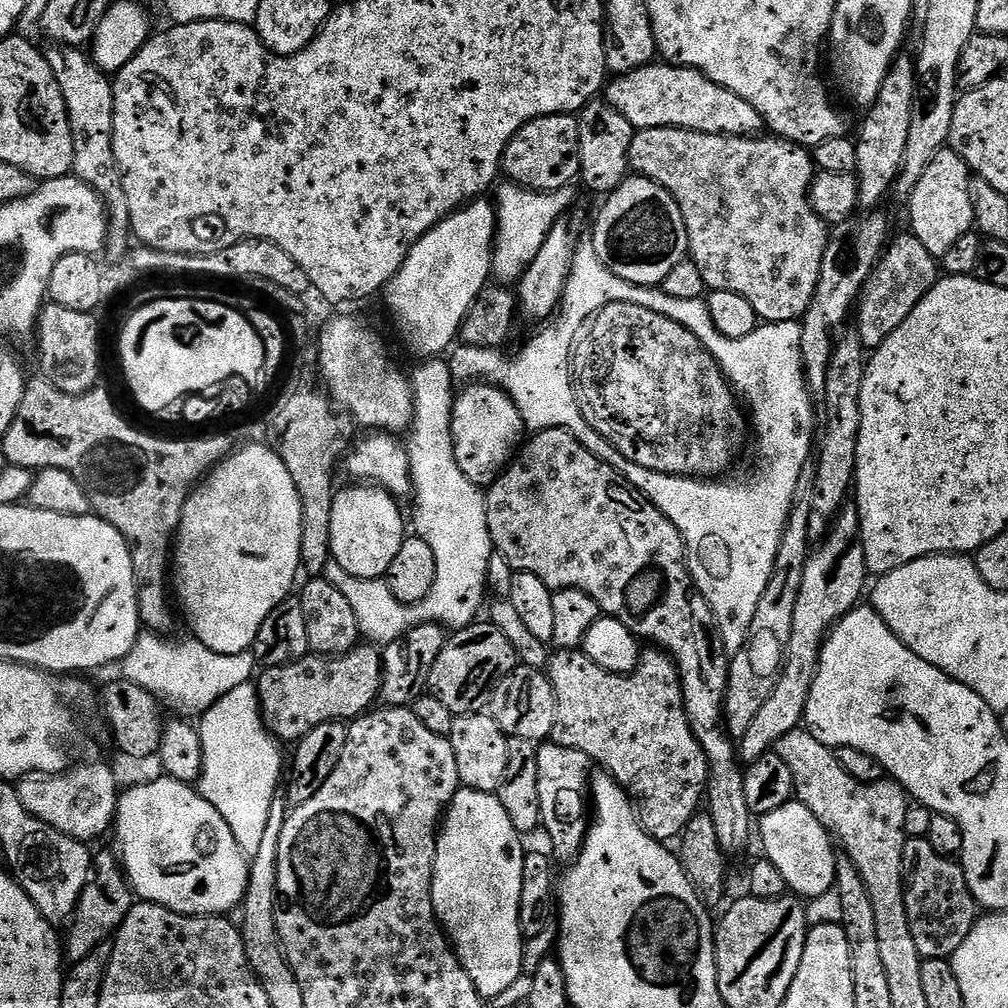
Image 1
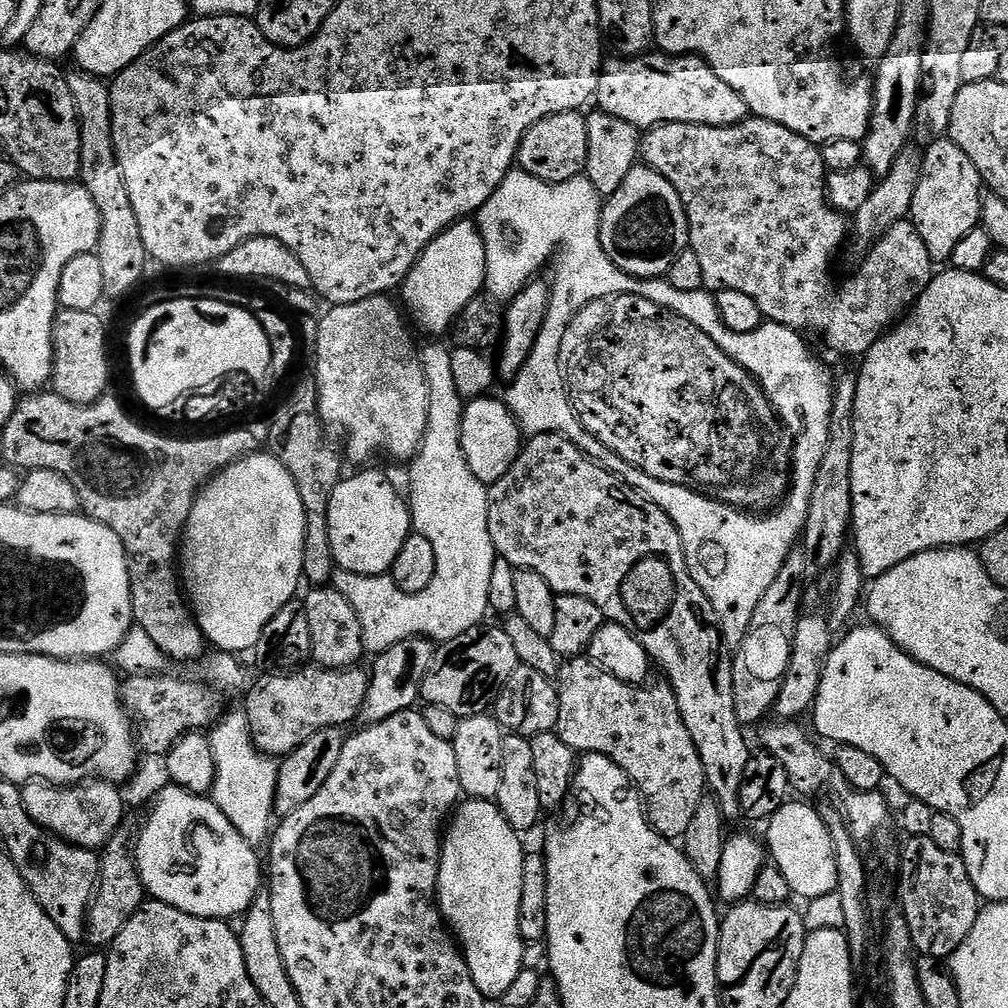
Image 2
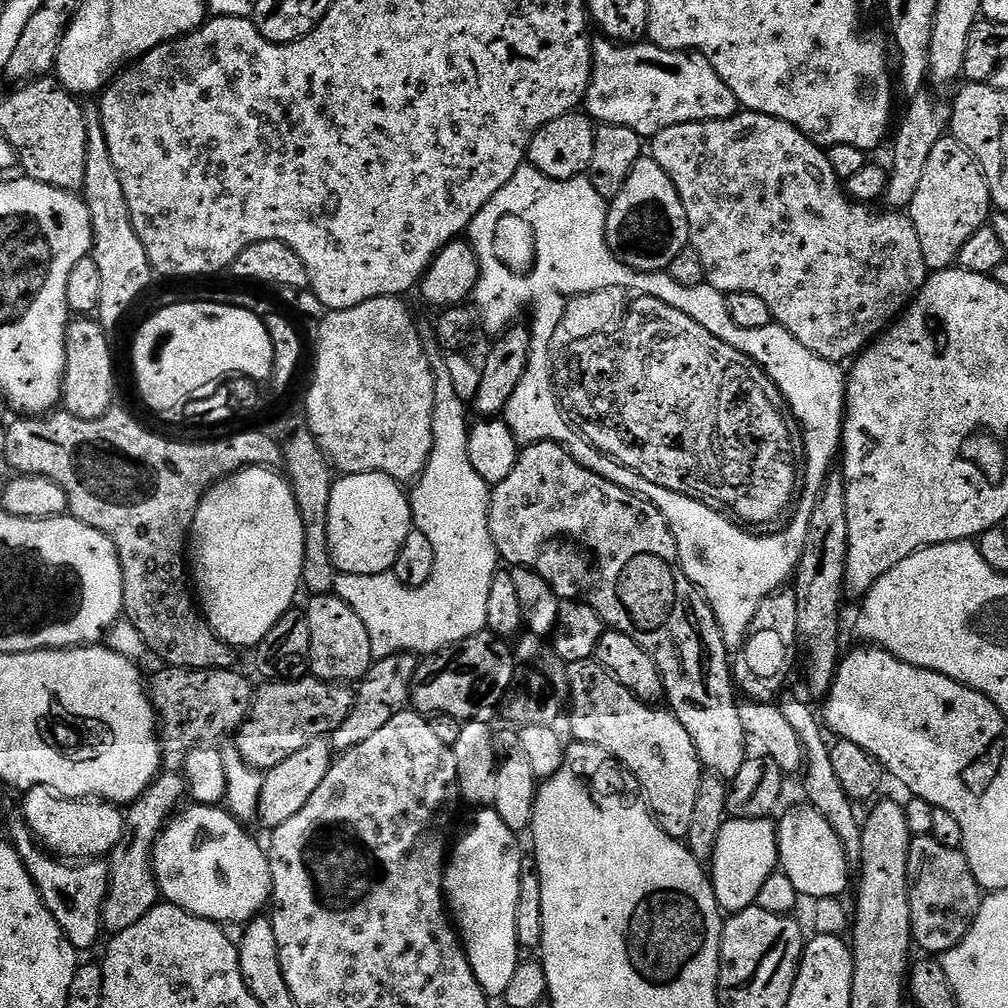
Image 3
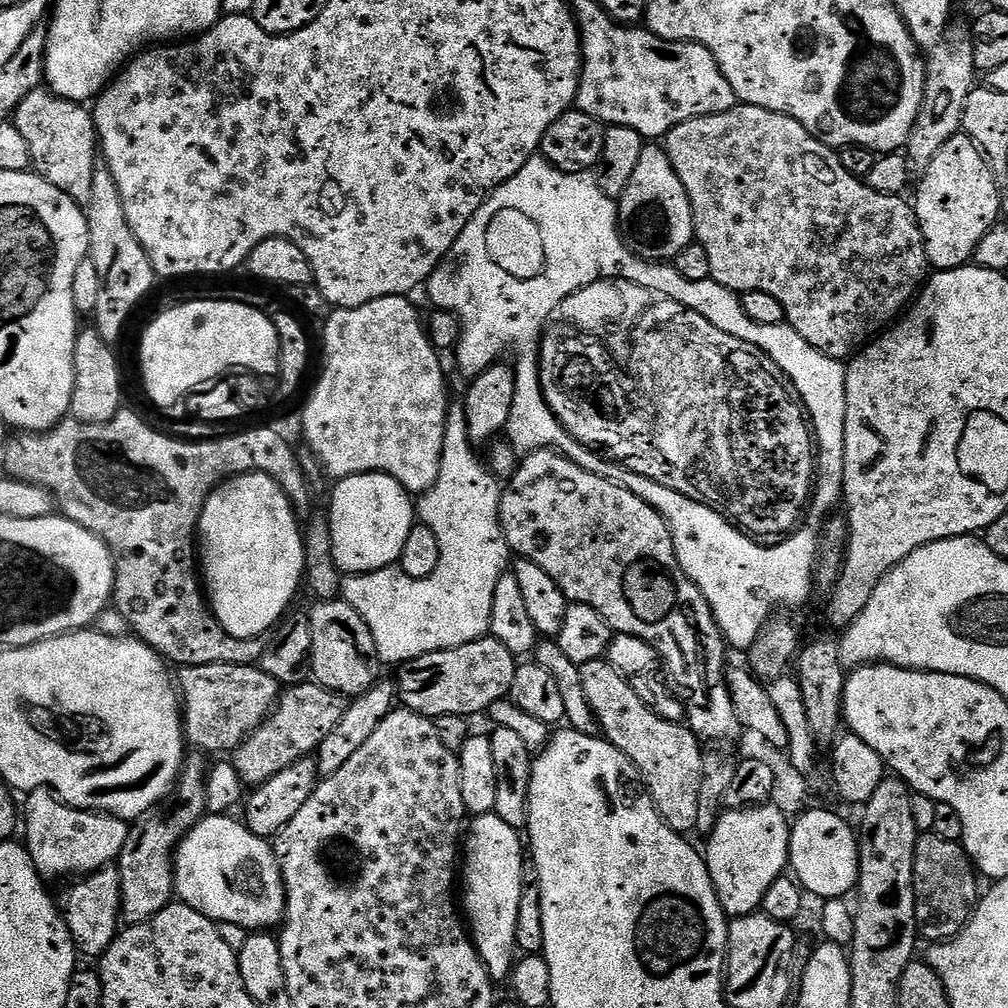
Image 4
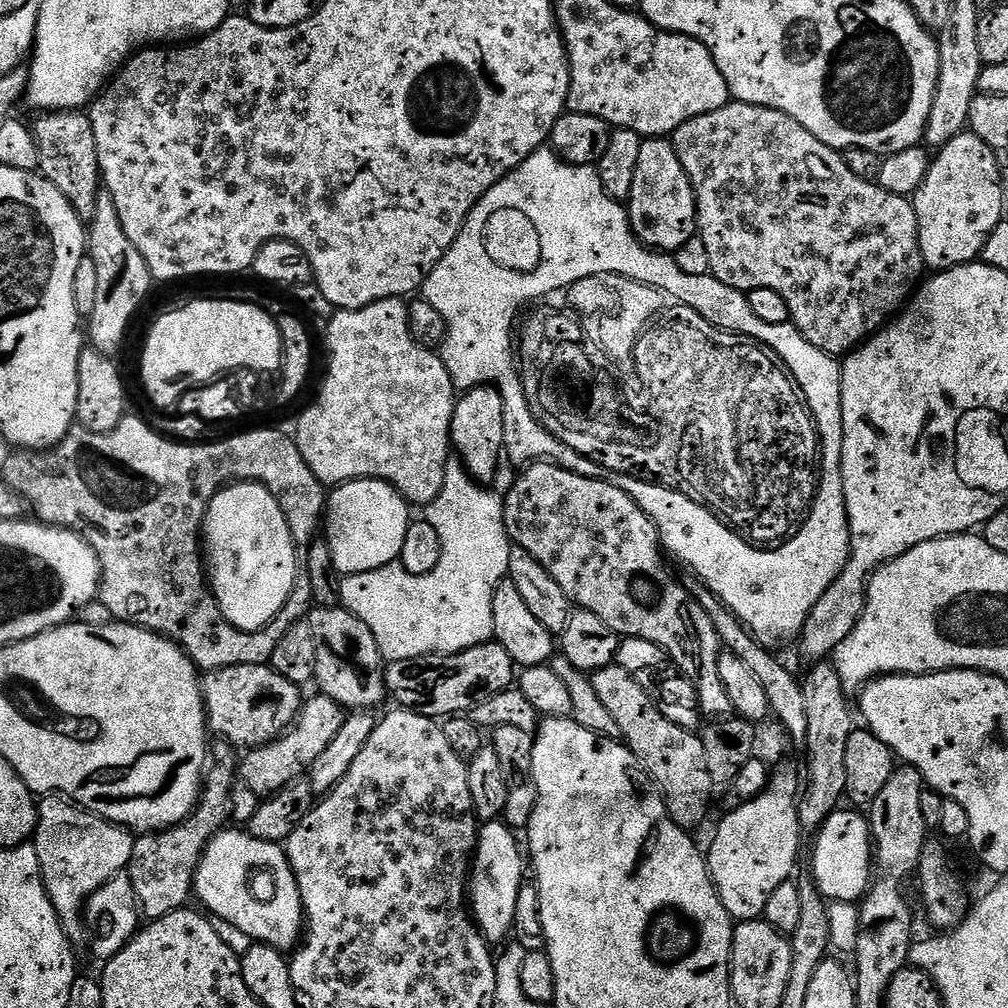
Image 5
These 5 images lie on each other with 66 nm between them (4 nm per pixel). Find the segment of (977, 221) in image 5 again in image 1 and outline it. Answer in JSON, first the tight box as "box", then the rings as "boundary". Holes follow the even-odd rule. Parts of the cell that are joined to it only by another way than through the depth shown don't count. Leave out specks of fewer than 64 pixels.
{"box":[906,150,976,258],"boundary":[[[945,150],[936,155],[934,162],[930,162],[930,166],[926,166],[926,174],[922,174],[918,186],[914,186],[911,196],[908,197],[906,207],[908,207],[908,220],[912,223],[911,235],[916,236],[918,242],[922,242],[922,246],[926,246],[926,250],[930,250],[932,256],[942,258],[946,254],[946,250],[950,250],[950,246],[954,246],[954,242],[958,242],[958,238],[962,238],[962,234],[973,231],[976,222],[974,202],[970,194],[973,179],[974,176],[968,163],[957,152]]]}

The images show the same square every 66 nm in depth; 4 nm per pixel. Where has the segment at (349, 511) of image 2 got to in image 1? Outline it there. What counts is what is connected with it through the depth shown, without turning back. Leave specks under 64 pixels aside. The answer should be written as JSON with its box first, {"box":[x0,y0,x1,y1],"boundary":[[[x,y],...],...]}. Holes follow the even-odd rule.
{"box":[332,486,406,580],"boundary":[[[379,486],[341,487],[332,497],[332,559],[354,578],[379,580],[387,577],[390,562],[402,550],[406,538],[404,516],[397,499]]]}

